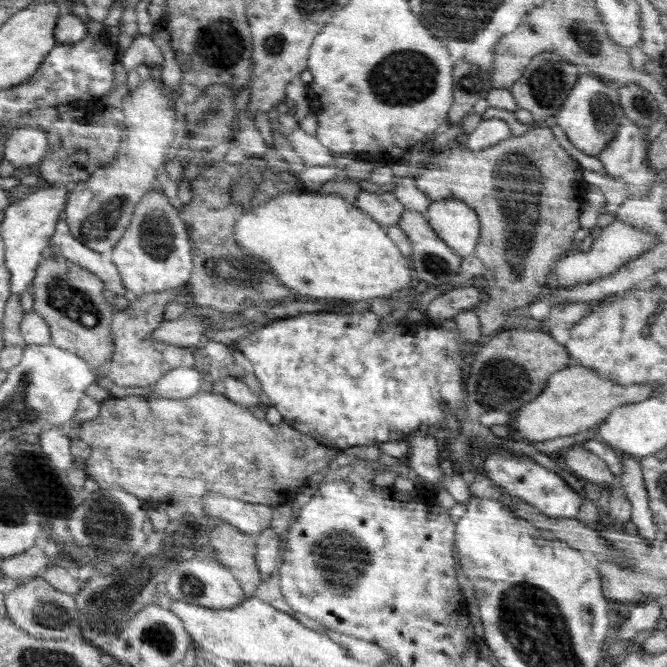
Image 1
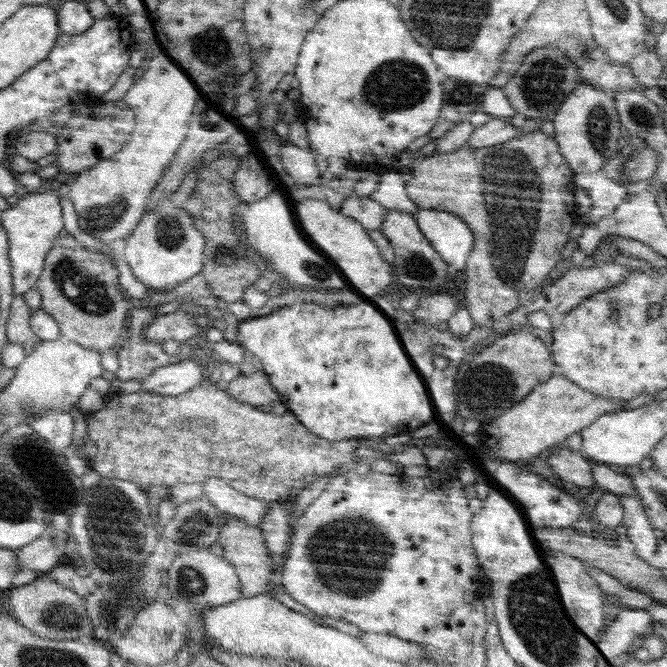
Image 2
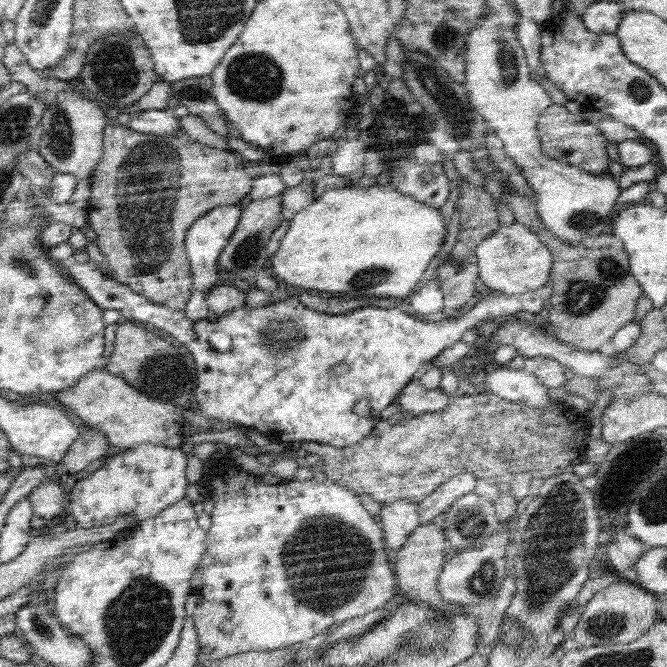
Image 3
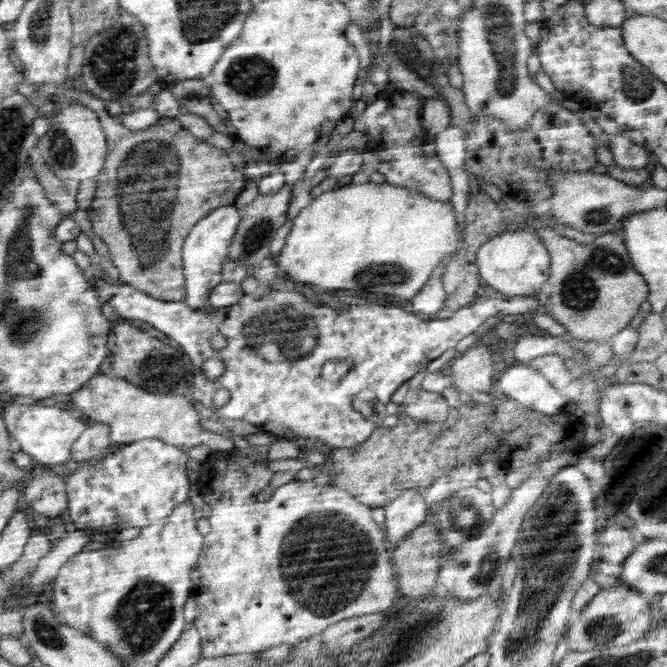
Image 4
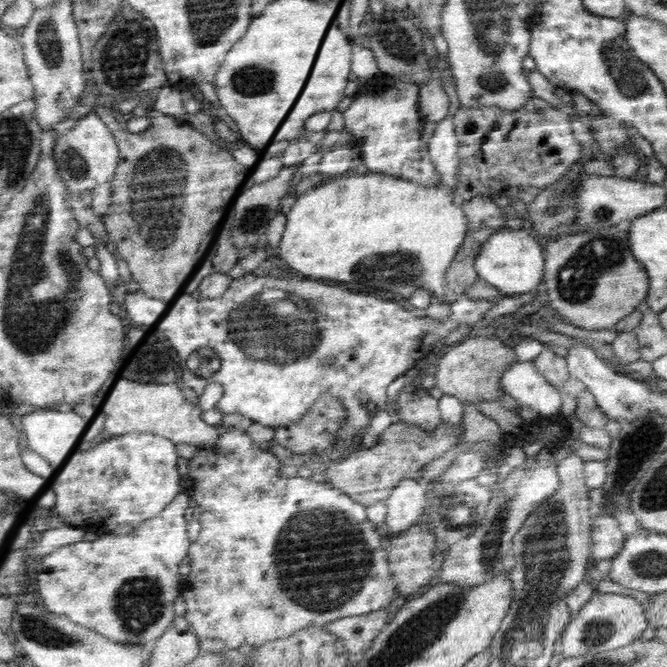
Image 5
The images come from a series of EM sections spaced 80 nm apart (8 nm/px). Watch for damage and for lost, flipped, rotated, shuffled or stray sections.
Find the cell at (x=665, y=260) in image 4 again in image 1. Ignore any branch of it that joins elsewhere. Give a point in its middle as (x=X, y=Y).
(x=27, y=227)

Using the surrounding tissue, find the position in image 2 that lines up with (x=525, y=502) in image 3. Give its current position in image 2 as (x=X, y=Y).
(x=146, y=498)

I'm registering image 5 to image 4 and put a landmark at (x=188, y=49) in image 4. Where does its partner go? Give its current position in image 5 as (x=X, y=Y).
(x=195, y=53)

